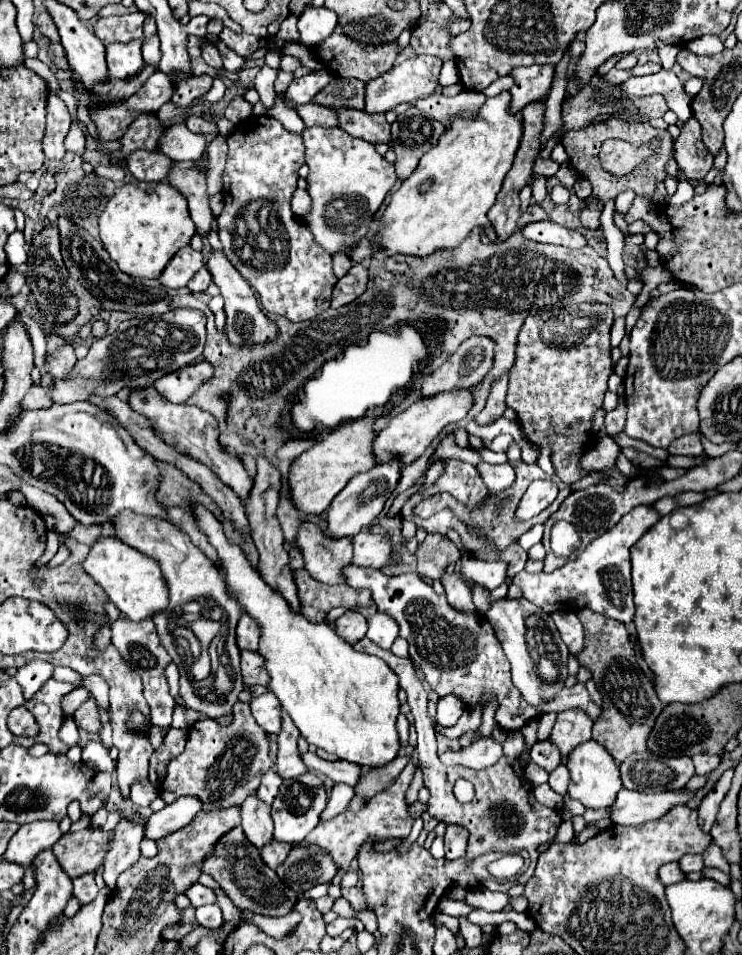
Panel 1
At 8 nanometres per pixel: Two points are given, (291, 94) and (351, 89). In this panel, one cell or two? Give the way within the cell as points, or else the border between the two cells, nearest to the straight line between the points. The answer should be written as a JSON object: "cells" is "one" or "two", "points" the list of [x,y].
{"cells":"two","points":[[313,101],[313,98],[329,84],[332,77]]}

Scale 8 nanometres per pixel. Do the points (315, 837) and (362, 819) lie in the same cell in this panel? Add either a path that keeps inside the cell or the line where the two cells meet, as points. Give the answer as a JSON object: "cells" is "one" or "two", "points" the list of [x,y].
{"cells":"one","points":[[338,834]]}

